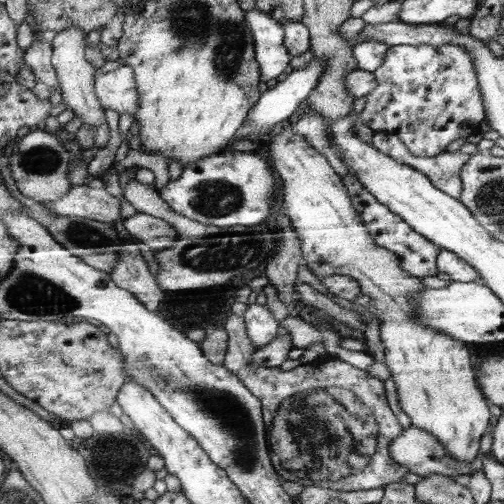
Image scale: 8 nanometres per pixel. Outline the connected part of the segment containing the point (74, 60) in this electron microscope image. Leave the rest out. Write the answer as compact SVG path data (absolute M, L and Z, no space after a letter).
M76 25L66 27L64 31L56 33L51 42L53 55L51 61L57 74L62 98L69 110L82 120L82 124L94 126L94 148L104 149L110 139L110 132L106 121L105 110L95 93L95 74L97 68L92 66L86 58L87 42L85 32Z

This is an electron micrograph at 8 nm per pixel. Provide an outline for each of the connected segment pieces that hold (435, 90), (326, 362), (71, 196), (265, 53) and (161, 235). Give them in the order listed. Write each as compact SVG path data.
M430 44L422 46L396 45L389 46L385 60L373 72L377 80L376 88L366 95L366 104L360 112L359 121L372 131L383 131L396 134L412 156L432 158L444 153L454 140L462 136L480 134L478 124L484 120L485 102L480 91L473 53L462 44Z
M230 315L223 329L229 336L223 365L244 381L250 393L261 399L273 465L284 481L297 482L303 487L314 485L345 491L369 491L400 482L408 474L409 468L398 464L389 451L391 440L402 434L402 426L388 406L382 380L334 356L318 357L312 363L300 364L291 370L263 367L253 362L257 348L247 335L242 317Z
M101 184L74 185L62 198L40 202L60 217L77 216L98 222L121 220L120 209L125 196L113 196Z
M257 8L246 11L246 20L253 31L253 44L256 46L263 86L272 78L280 79L284 76L292 56L284 46L284 29L280 22Z
M137 212L123 219L122 224L133 238L148 245L154 252L170 250L177 243L177 229L161 217Z

